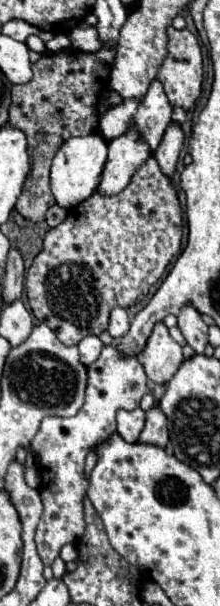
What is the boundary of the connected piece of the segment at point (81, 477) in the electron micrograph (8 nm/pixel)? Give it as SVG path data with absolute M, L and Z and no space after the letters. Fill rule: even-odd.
M117 341L105 345L99 359L89 367L87 381L87 397L77 415L69 419L47 417L41 421L37 435L31 439L31 449L39 457L41 469L41 501L43 501L43 517L37 527L37 551L43 565L51 565L63 545L75 543L85 531L83 519L83 497L87 493L89 481L85 477L85 457L87 453L115 433L115 413L119 409L133 411L139 407L141 397L149 393L147 375L137 357L125 357L117 349Z

